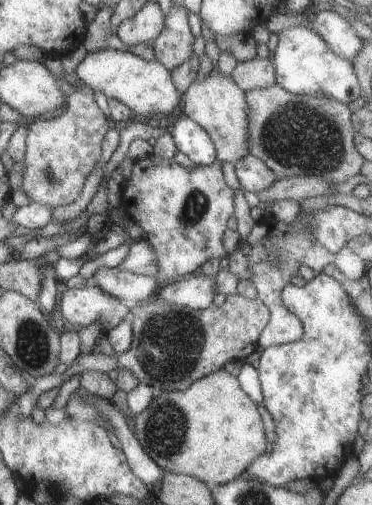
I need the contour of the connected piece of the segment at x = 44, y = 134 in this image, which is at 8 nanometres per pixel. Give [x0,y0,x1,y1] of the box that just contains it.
[19,81,112,208]

